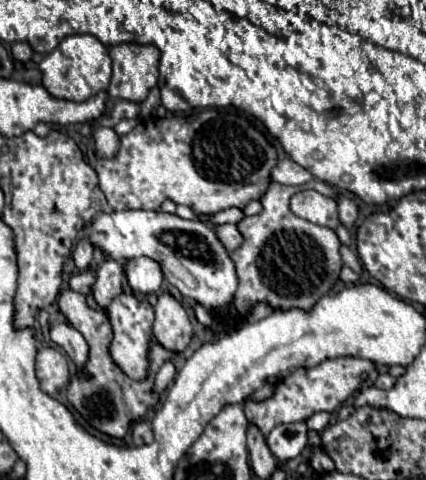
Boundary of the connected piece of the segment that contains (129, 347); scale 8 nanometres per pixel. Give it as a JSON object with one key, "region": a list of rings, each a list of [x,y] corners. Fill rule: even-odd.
{"region":[[[130,292],[118,294],[106,308],[104,308],[110,324],[112,324],[112,340],[110,340],[110,358],[116,362],[116,366],[130,376],[132,380],[144,380],[148,376],[148,350],[152,340],[152,322],[154,322],[154,310],[146,300],[138,300]]]}

